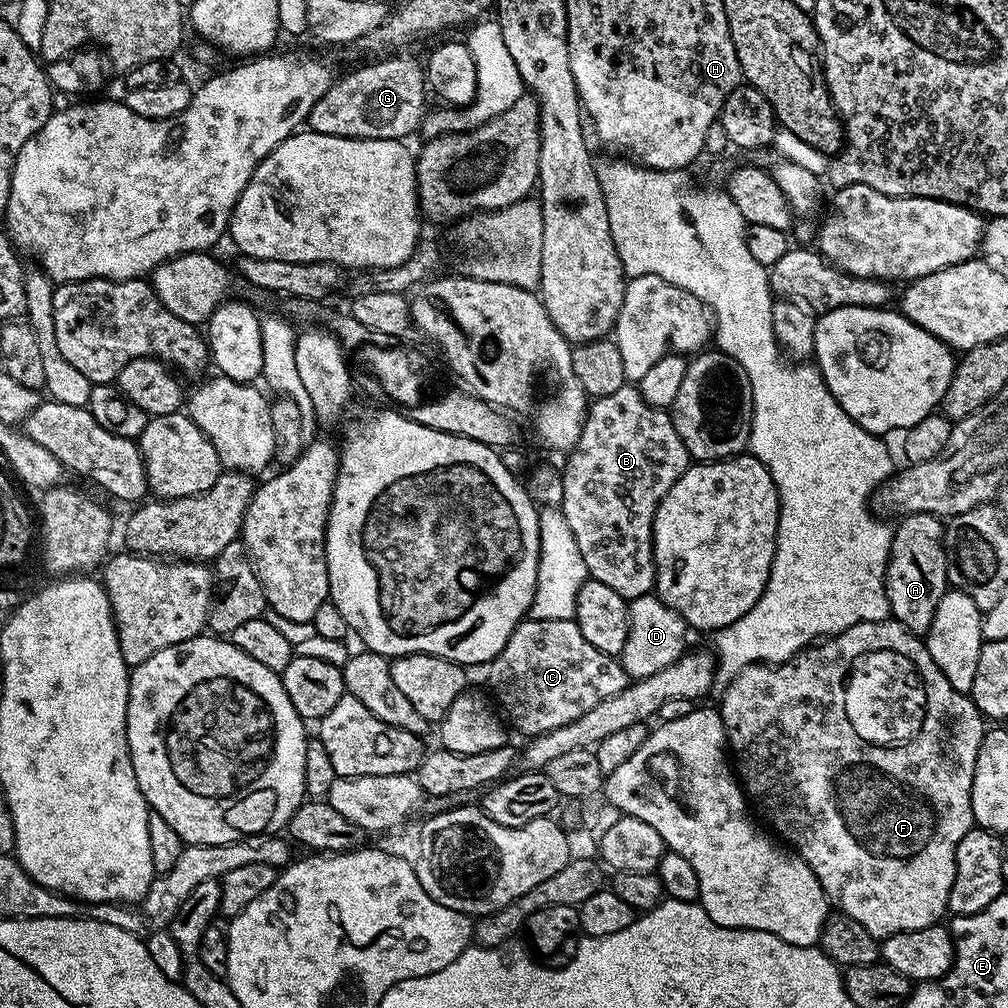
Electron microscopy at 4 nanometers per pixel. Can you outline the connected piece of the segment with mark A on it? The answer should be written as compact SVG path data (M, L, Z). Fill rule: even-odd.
M915 512L903 517L892 533L888 569L884 575L891 619L906 626L906 630L915 636L923 637L934 622L938 602L942 602L949 588L945 521L929 512Z

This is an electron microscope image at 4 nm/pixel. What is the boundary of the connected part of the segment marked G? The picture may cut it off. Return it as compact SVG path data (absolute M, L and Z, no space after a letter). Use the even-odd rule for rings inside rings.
M392 54L375 62L364 62L349 76L337 79L314 102L306 124L318 134L330 134L342 138L359 140L403 141L412 131L421 127L426 115L424 92L426 93L426 72L416 60L404 54Z

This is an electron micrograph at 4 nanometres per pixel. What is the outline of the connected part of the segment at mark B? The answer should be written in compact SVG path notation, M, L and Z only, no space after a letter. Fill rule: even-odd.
M636 386L595 397L582 434L566 459L559 509L578 542L589 577L606 582L629 602L649 595L656 587L652 523L661 498L690 466L671 415L648 404Z

